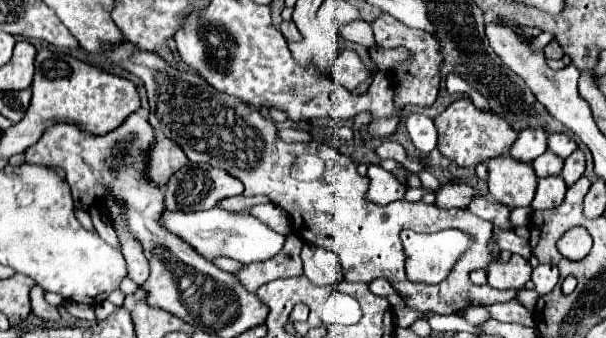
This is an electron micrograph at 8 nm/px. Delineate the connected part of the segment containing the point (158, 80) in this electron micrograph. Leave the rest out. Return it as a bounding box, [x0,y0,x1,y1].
[103,40,517,312]

